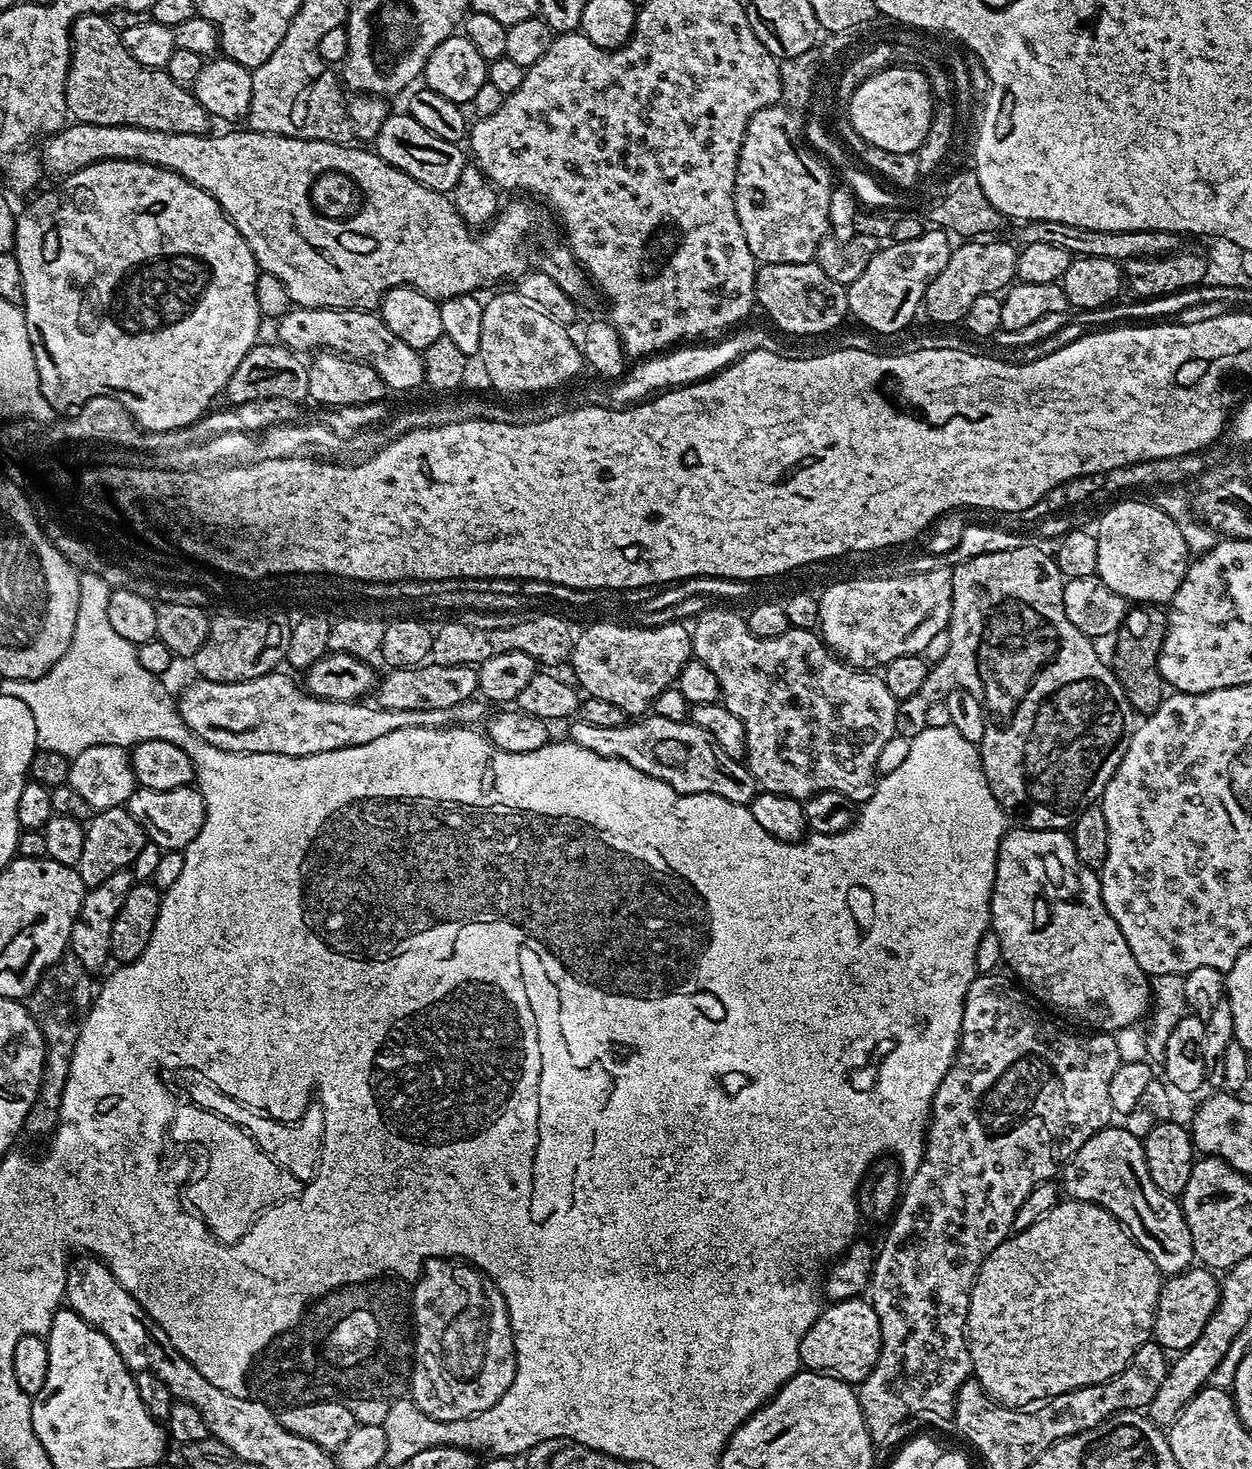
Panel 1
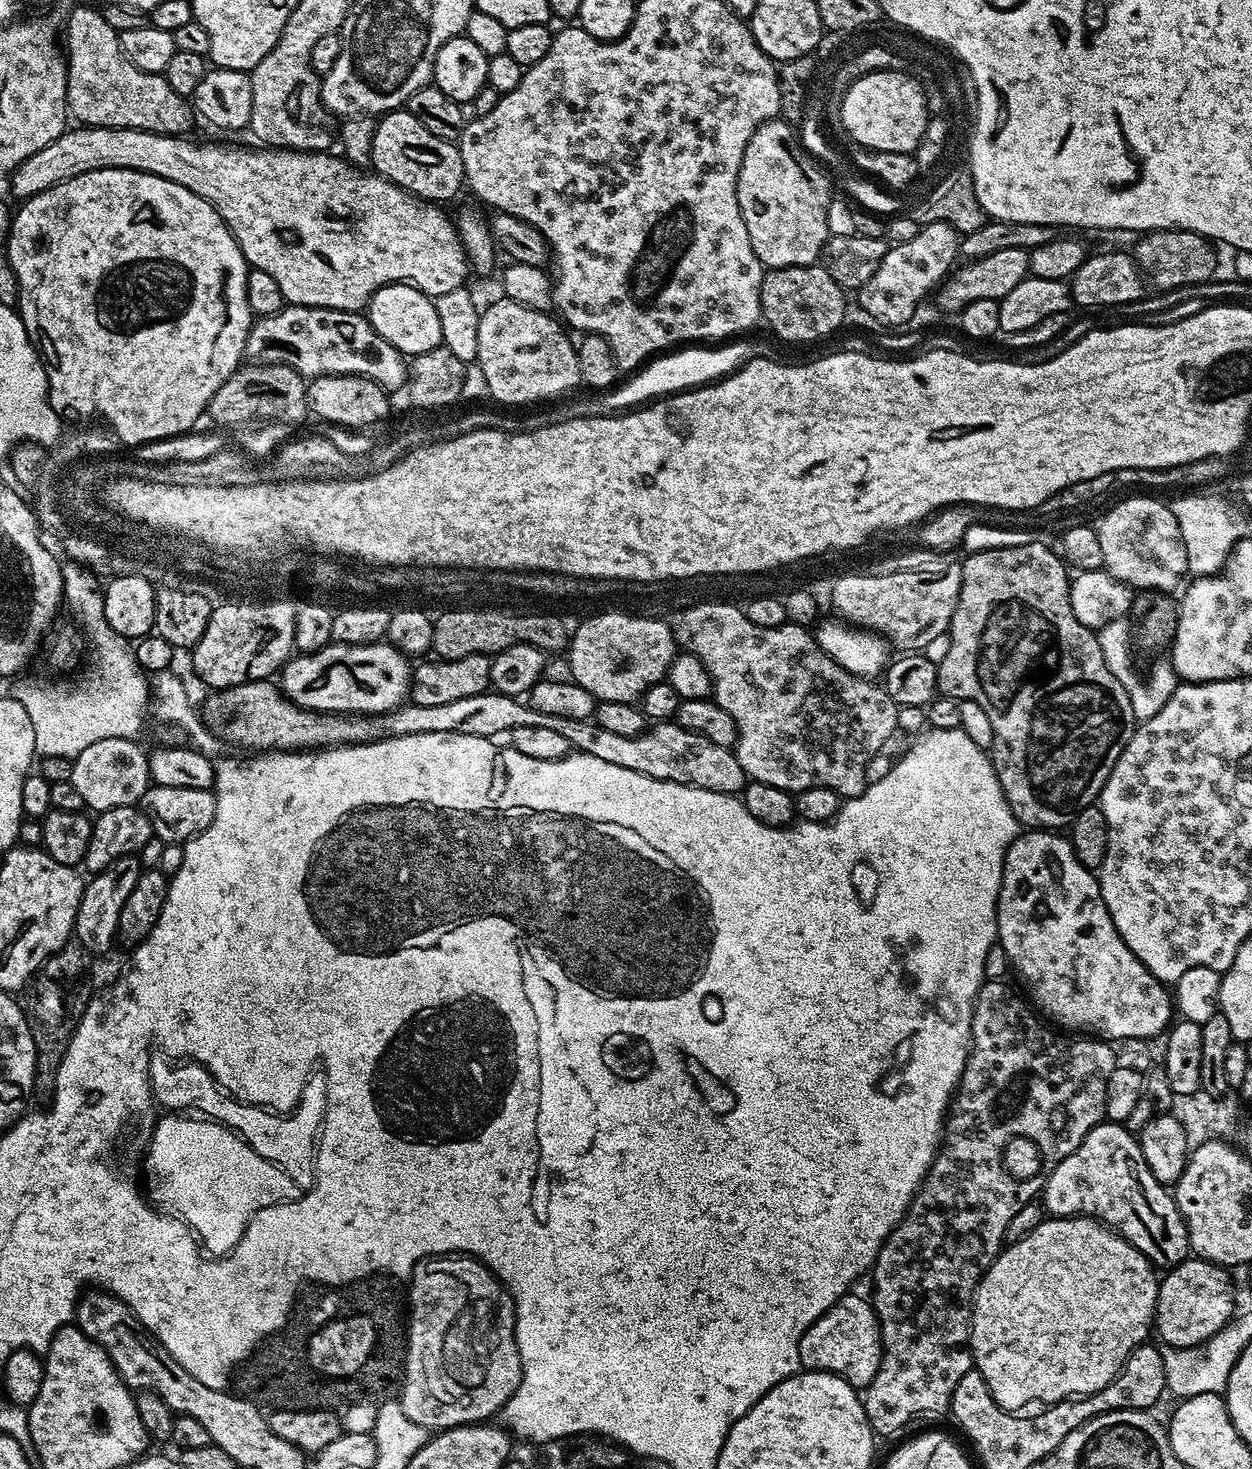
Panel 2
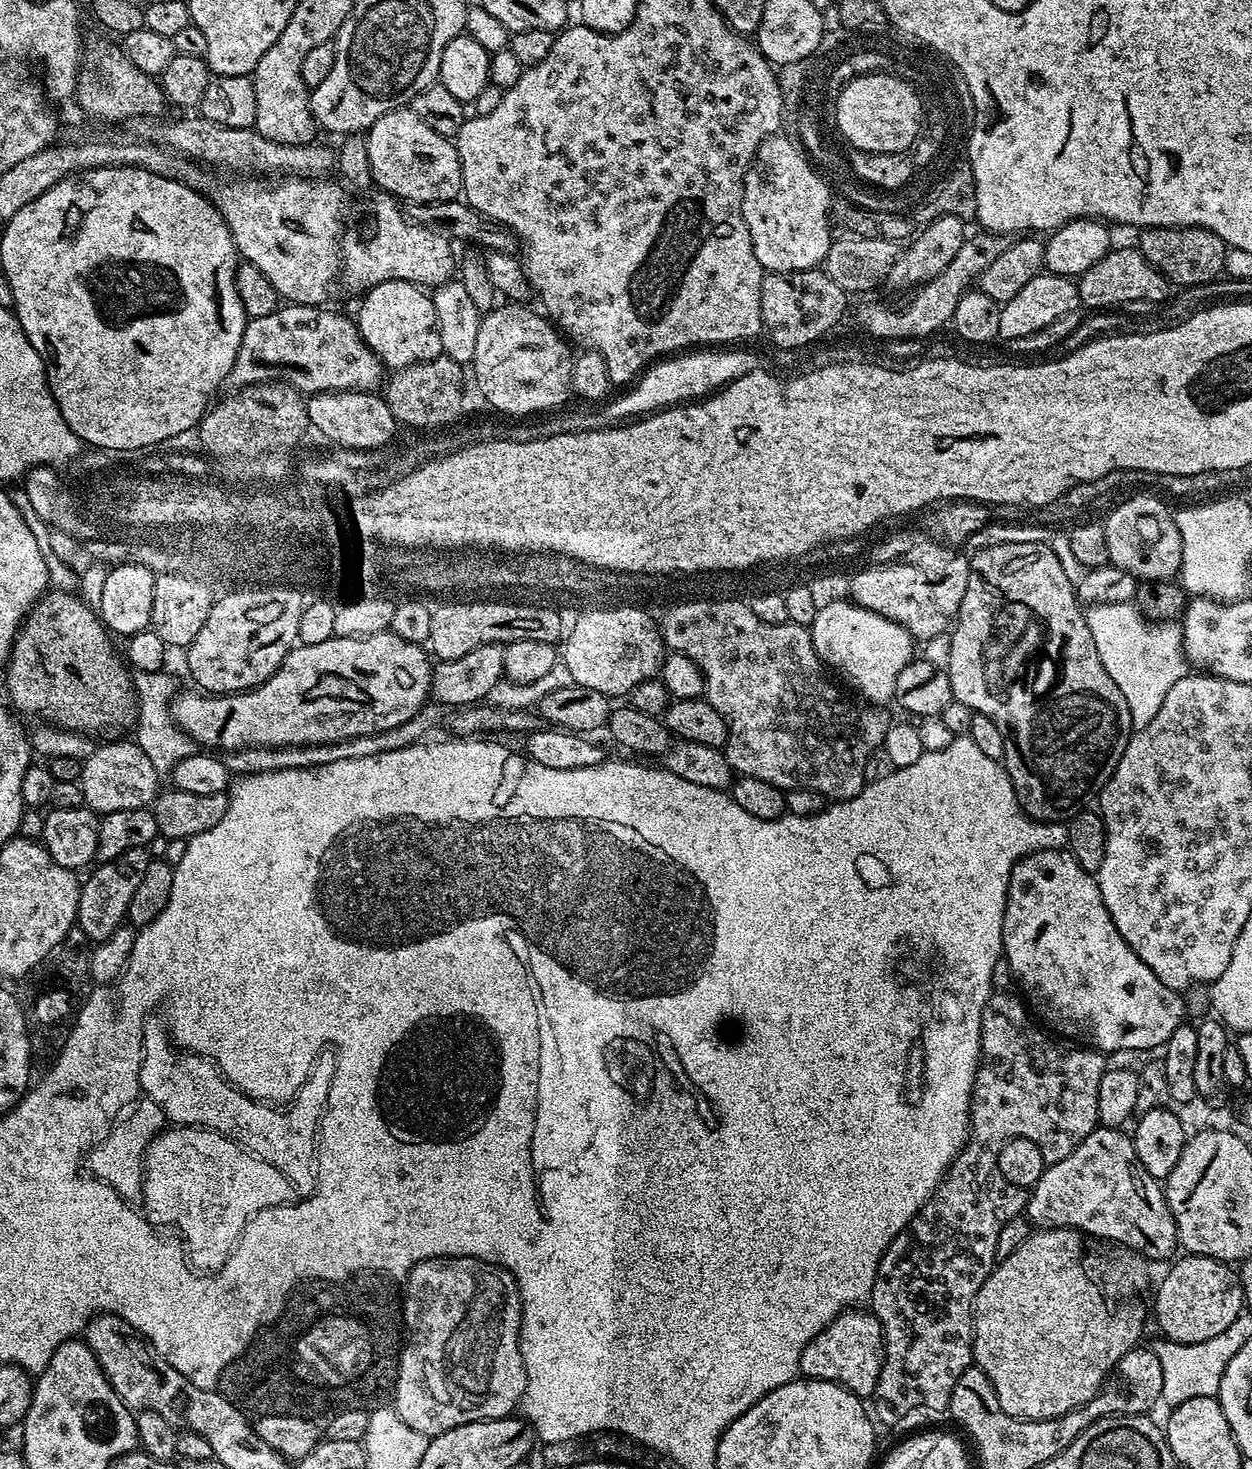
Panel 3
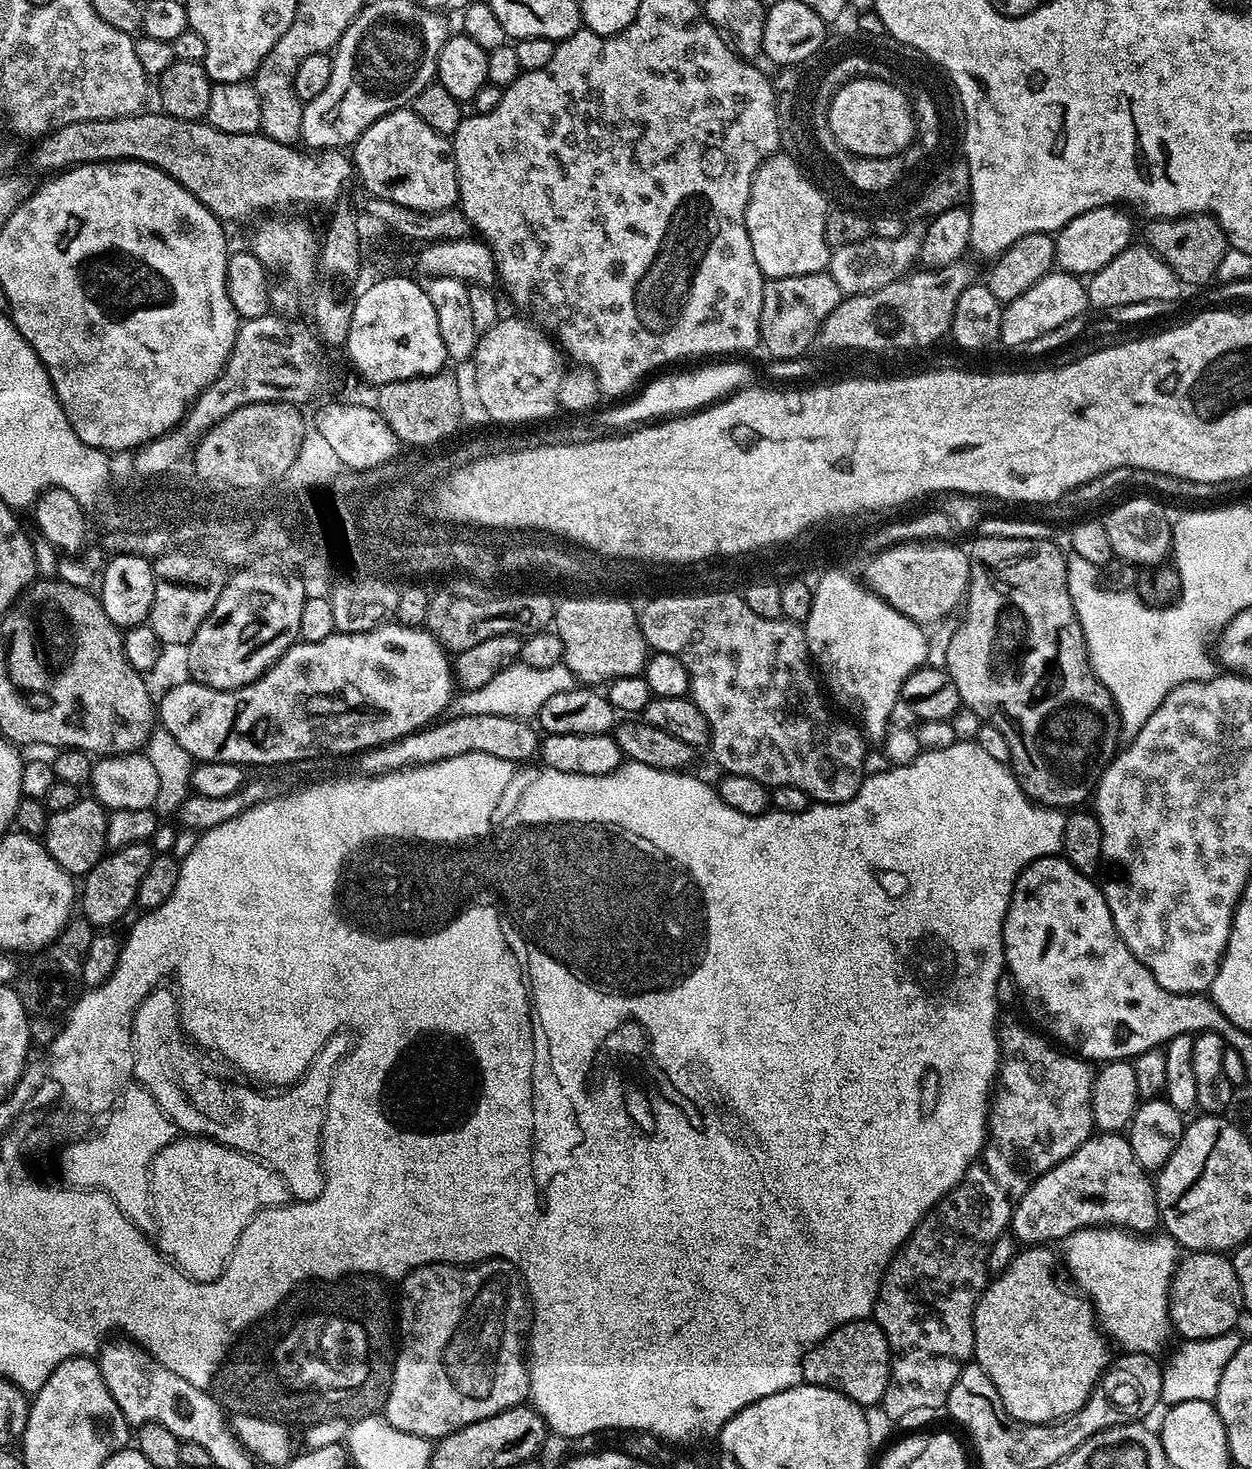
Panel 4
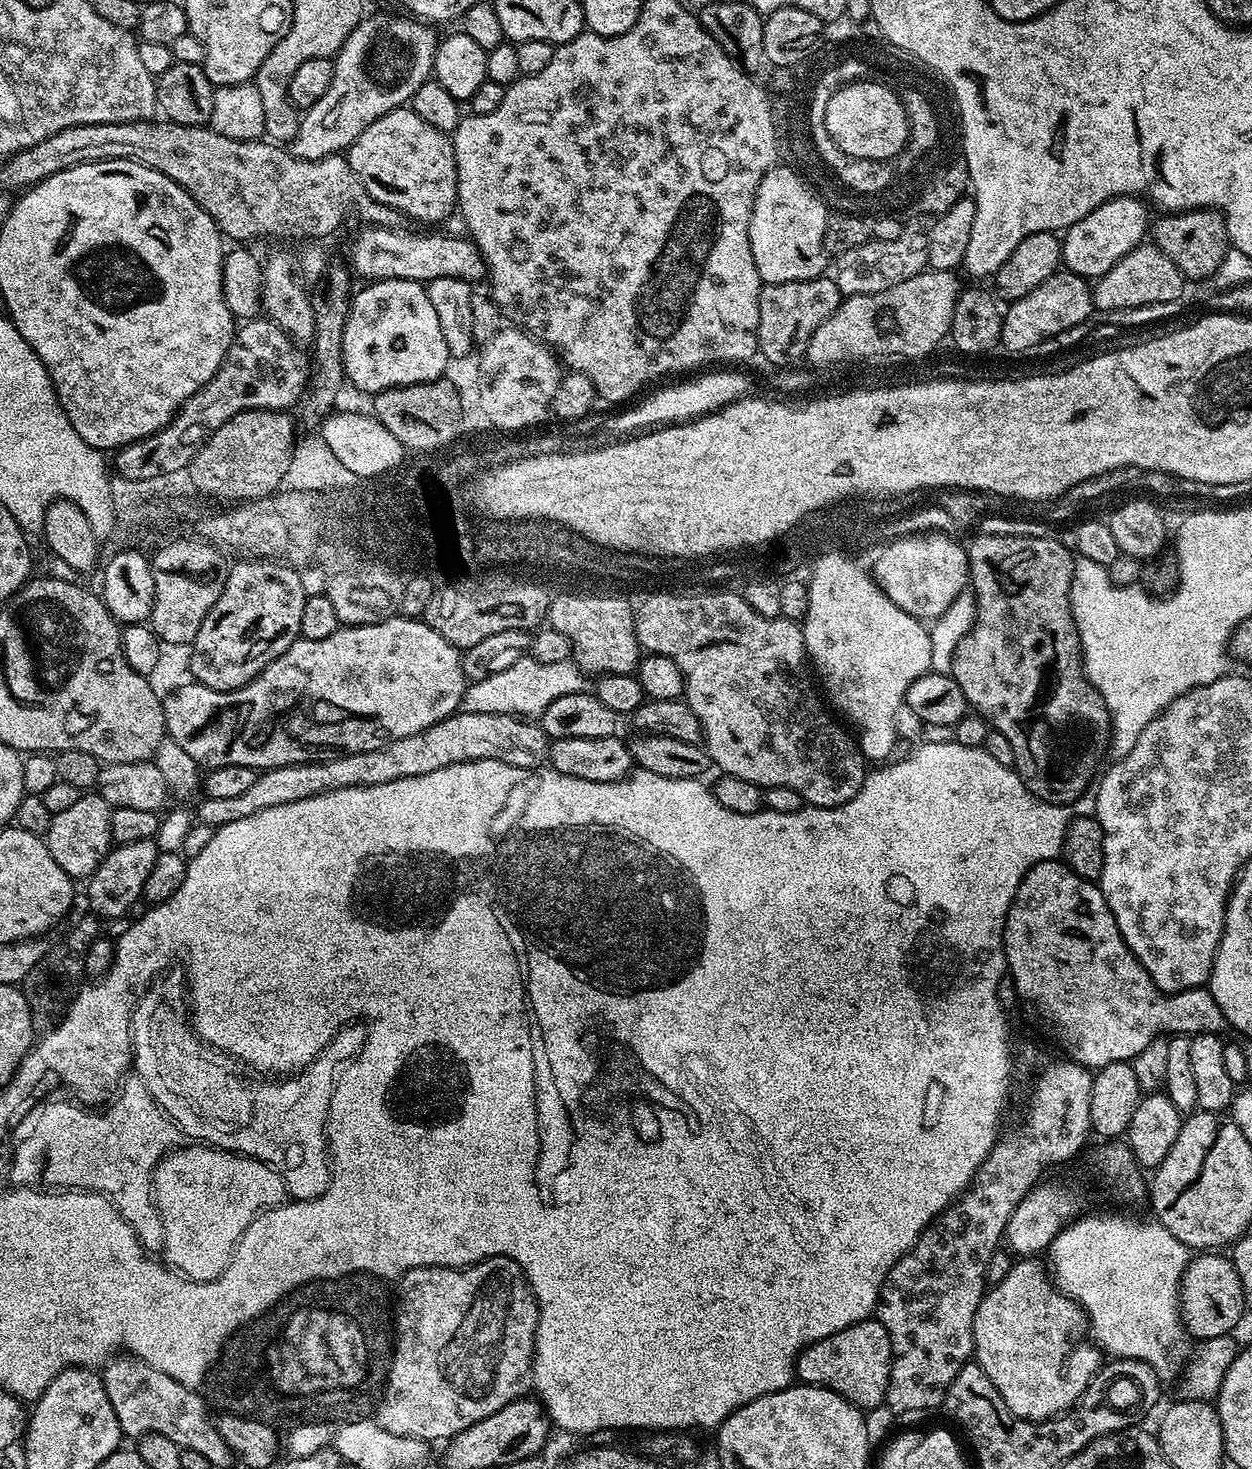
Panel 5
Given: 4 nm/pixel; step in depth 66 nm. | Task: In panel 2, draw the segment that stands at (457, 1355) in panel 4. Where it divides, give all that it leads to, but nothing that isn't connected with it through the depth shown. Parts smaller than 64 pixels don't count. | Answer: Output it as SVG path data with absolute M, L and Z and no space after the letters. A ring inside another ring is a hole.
M467 1254L438 1258L436 1272L454 1280L454 1300L406 1300L410 1315L400 1405L412 1422L429 1430L491 1421L522 1378L512 1296L485 1264Z

